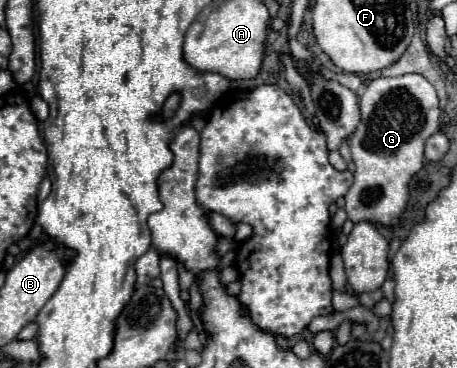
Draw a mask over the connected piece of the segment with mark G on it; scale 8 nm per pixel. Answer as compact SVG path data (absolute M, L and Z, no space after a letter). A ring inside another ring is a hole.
M404 74L398 78L376 78L372 80L360 96L360 124L350 136L350 150L352 160L356 164L354 184L344 196L344 210L348 220L354 224L366 220L370 224L382 226L396 226L400 216L404 214L408 200L410 200L410 180L424 164L424 144L426 140L440 130L440 106L434 86L420 74Z

